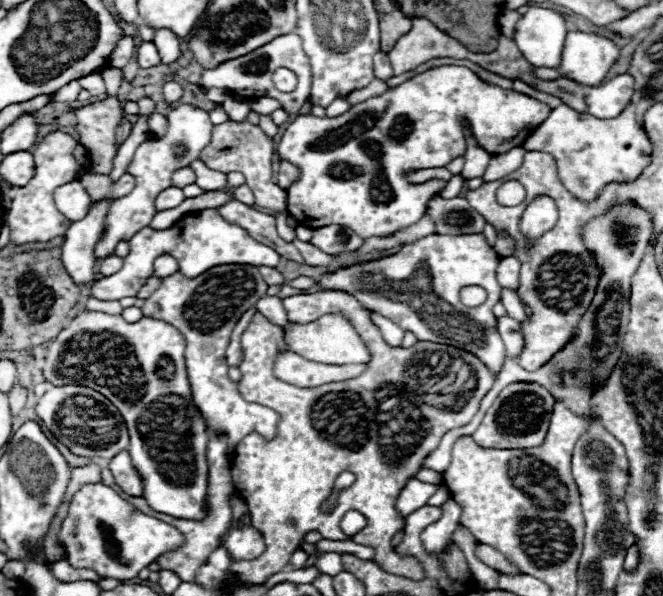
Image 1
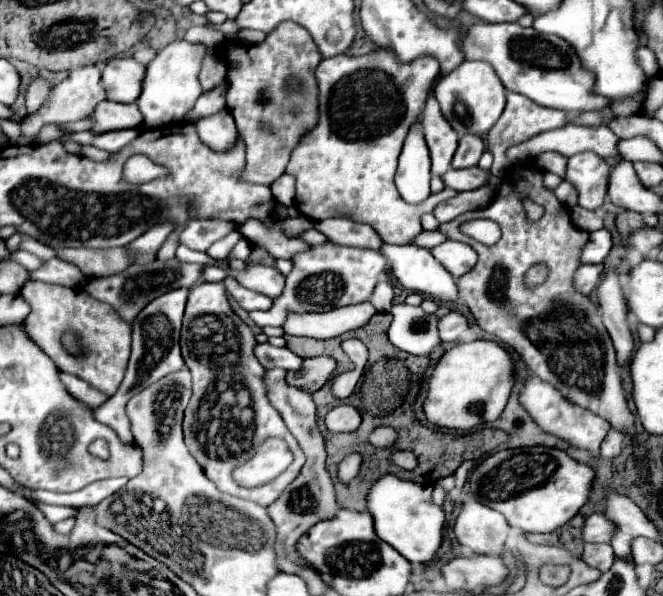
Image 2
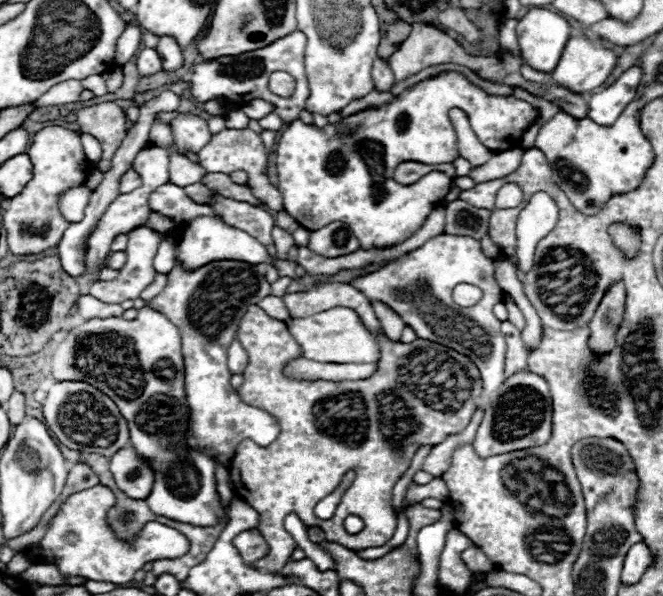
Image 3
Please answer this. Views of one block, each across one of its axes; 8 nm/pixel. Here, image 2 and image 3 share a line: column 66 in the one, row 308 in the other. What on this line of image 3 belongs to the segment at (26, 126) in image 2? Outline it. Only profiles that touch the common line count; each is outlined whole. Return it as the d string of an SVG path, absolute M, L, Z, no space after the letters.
M80 296L76 300L76 306L78 306L78 314L86 320L90 320L90 318L112 318L112 316L124 314L120 304L104 304L94 296Z

